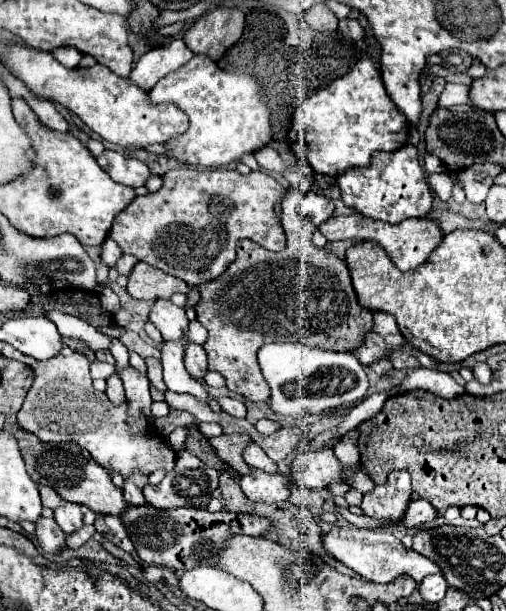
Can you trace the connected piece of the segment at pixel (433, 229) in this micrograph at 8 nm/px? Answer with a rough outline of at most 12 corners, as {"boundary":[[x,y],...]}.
{"boundary":[[358,213],[330,217],[328,241],[376,241],[400,271],[414,271],[442,241],[432,219],[398,225]]}

